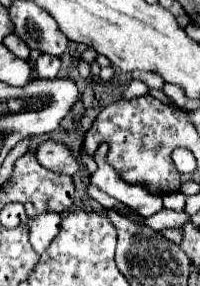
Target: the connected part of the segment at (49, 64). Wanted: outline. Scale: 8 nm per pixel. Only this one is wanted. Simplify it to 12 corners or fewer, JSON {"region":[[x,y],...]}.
{"region":[[40,55],[34,61],[38,77],[56,77],[60,59]]}

